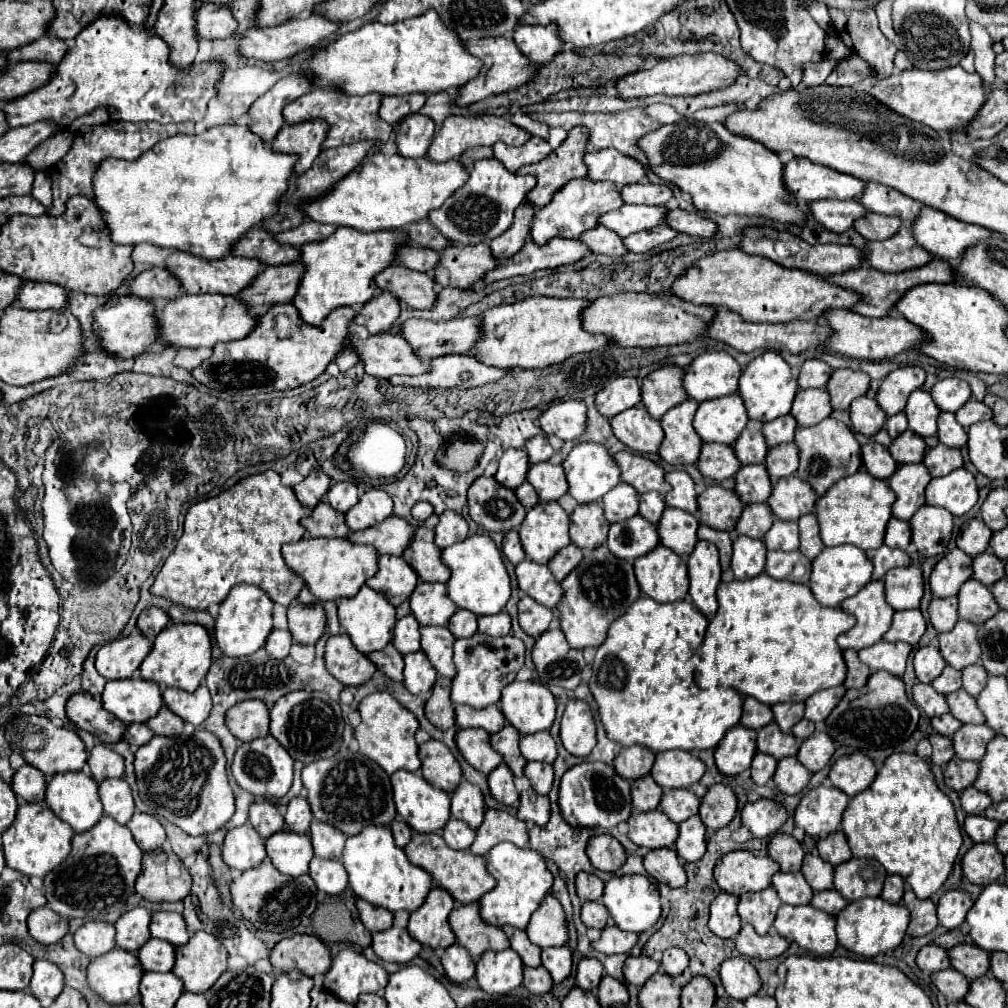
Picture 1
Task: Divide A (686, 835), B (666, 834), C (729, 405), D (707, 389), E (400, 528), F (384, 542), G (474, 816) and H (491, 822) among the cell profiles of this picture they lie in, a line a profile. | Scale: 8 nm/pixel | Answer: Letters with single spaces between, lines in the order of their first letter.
A
B
C
D
E F
G
H

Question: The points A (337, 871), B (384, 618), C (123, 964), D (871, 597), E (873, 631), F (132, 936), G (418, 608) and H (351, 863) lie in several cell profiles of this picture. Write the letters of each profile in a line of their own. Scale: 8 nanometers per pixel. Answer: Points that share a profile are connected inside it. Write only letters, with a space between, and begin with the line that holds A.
A
B
C
D E
F
G
H

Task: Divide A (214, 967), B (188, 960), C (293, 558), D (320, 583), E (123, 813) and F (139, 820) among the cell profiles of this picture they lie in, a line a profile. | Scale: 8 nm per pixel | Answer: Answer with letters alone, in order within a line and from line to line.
A B
C D
E
F

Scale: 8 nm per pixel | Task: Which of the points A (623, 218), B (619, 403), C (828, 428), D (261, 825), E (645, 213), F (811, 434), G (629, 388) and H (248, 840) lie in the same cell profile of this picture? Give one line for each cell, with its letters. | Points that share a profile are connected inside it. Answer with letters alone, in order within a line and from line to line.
A E
B G
C F
D
H

